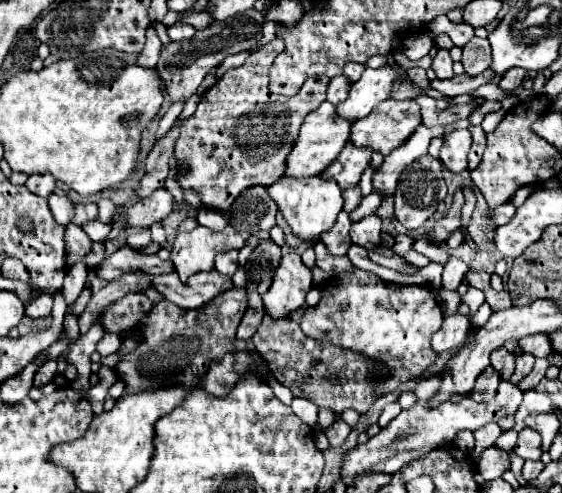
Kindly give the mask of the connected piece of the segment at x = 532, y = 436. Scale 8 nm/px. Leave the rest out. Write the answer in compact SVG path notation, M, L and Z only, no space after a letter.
M531 427L521 429L513 453L517 453L523 459L533 459L533 461L541 459L541 453L543 453L541 451L541 435Z

